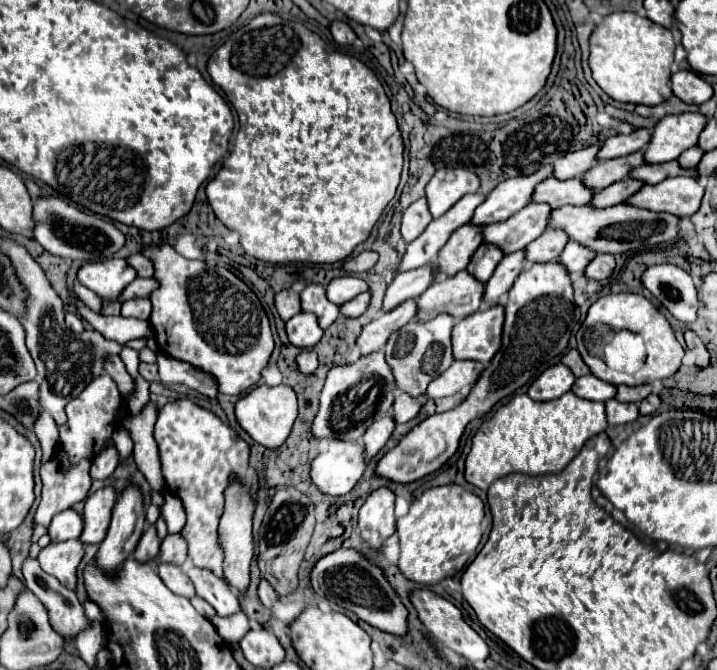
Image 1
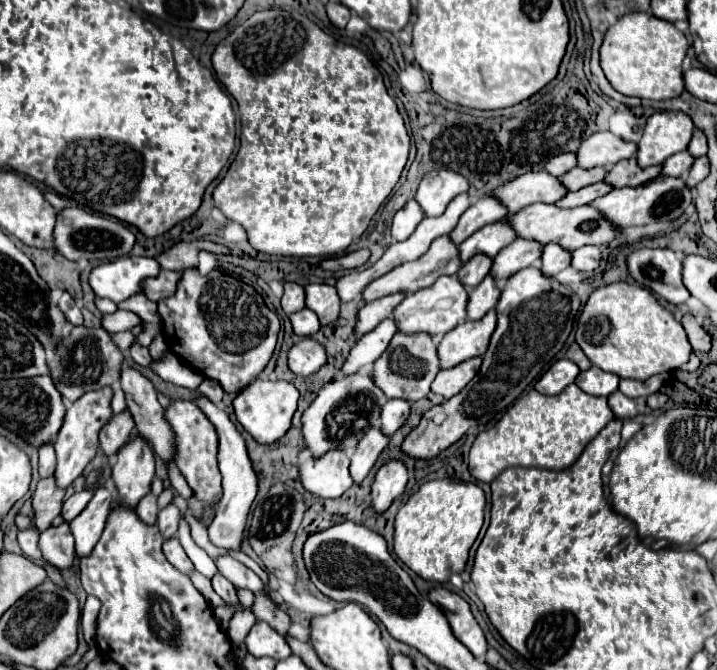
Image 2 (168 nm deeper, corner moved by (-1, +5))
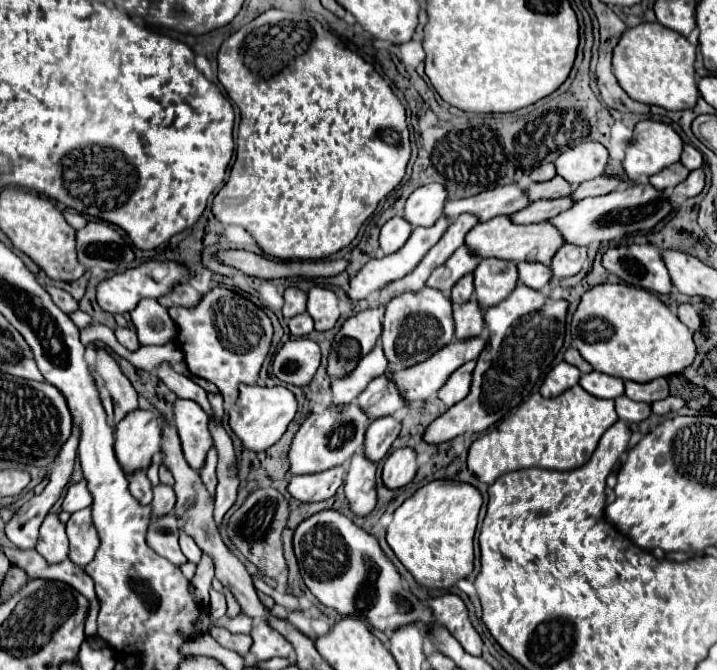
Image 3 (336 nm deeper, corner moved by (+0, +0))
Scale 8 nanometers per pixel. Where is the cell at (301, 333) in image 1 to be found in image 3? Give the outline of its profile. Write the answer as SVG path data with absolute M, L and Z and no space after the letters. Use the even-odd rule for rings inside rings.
M301 313L301 315L293 317L293 319L289 319L289 331L295 337L309 335L313 331L313 319L311 319L311 315L309 313Z

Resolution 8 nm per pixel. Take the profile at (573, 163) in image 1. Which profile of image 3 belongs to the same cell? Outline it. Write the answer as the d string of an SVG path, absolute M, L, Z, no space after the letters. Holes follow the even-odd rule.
M547 163L547 165L541 165L541 167L537 167L537 169L533 169L531 173L529 173L529 177L531 177L531 181L549 181L549 179L553 179L557 173L555 173L555 165L553 163Z

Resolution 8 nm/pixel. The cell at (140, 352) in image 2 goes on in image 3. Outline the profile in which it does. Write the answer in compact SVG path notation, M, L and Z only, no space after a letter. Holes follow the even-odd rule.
M117 327L117 329L115 329L115 337L117 337L117 341L119 341L123 347L127 347L129 351L135 351L135 349L139 347L137 333L135 333L135 331L131 331L131 329Z

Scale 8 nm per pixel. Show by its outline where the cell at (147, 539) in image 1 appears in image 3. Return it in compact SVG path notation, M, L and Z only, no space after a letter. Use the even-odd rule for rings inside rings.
M133 471L133 475L127 473L129 479L129 491L131 495L141 503L141 505L149 505L153 499L153 491L151 491L151 483L145 475L145 471Z

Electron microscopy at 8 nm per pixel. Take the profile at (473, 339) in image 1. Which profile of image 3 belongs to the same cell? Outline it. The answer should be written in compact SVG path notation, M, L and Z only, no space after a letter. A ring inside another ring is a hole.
M473 337L473 339L467 339L467 341L453 341L449 345L445 345L441 351L437 351L435 355L431 355L427 361L423 363L417 363L409 369L401 369L401 371L391 371L387 373L389 375L389 381L395 383L395 387L401 391L403 399L407 399L407 403L413 403L413 401L427 401L431 395L435 395L443 383L449 379L449 375L459 369L463 363L471 361L471 359L477 359L479 357L479 351L485 347L485 341L483 337Z

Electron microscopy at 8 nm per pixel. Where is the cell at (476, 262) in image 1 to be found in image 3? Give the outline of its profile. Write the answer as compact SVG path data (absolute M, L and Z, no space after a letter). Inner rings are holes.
M465 275L463 279L459 279L451 291L451 301L455 305L467 303L473 297L473 275Z

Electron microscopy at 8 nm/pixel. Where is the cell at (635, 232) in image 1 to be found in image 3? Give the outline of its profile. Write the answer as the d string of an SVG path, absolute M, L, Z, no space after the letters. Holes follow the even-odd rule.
M495 217L491 221L475 225L467 237L465 245L473 255L479 259L503 259L503 261L537 261L537 263L549 263L549 259L555 255L555 251L563 245L563 239L555 227L549 227L549 223L535 223L535 225L515 225L507 217Z

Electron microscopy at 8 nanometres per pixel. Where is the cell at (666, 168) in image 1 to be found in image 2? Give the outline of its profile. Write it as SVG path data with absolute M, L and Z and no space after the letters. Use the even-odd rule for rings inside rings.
M628 158L622 160L618 164L614 164L604 182L610 182L614 188L624 188L624 186L642 186L654 178L658 178L662 172L662 166L650 166L650 168L640 168L636 158Z

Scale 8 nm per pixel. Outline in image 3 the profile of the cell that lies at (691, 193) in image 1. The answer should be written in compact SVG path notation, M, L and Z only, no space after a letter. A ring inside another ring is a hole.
M633 183L621 191L611 191L609 195L587 197L587 199L575 201L573 207L569 207L567 211L563 211L547 221L553 227L557 227L557 231L565 239L565 243L591 245L591 243L621 241L625 235L633 235L637 231L649 231L669 213L671 213L671 205L663 197L661 191L657 191L649 183L645 183L645 185Z

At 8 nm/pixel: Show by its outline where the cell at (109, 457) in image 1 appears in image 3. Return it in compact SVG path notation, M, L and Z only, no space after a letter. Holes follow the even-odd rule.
M95 347L97 353L97 363L95 363L95 371L97 375L103 379L105 389L109 391L113 405L115 405L115 423L121 421L129 411L137 409L137 391L133 389L133 385L129 383L129 379L123 375L119 363L115 361L115 357L105 351L103 347Z

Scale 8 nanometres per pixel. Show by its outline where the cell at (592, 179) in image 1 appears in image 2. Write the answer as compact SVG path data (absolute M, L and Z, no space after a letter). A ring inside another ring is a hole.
M578 166L578 168L570 170L568 174L564 174L560 180L562 180L562 184L564 184L568 190L580 190L580 188L584 188L584 186L602 182L602 180L604 180L604 174L606 174L606 168L582 170L582 168Z

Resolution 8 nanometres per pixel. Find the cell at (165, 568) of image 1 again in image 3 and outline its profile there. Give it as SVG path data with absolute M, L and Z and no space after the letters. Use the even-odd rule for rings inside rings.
M169 513L165 517L151 517L147 531L149 547L175 565L183 565L187 559L179 547L179 519Z

